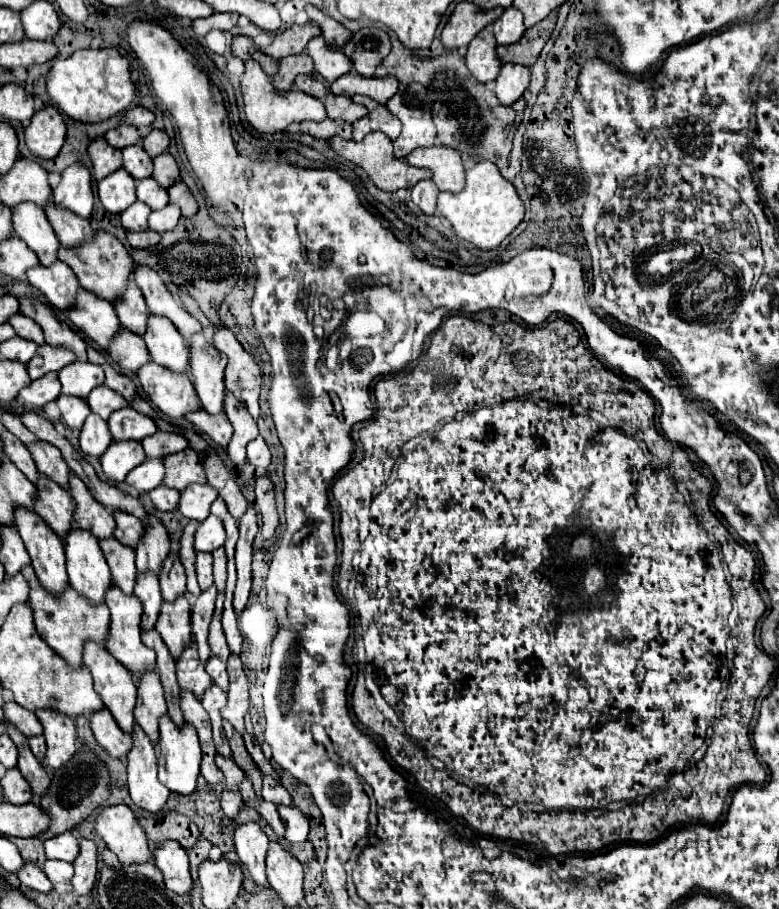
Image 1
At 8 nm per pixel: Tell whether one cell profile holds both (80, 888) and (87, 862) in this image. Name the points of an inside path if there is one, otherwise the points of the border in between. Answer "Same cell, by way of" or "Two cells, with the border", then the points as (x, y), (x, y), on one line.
Same cell, by way of (88, 883)

